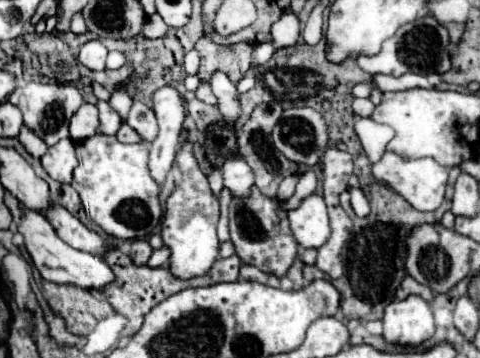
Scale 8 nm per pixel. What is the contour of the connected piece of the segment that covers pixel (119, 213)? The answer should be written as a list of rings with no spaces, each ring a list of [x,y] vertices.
[[[95,133],[75,145],[79,165],[73,171],[73,189],[79,193],[87,217],[105,233],[119,239],[147,239],[161,221],[159,185],[149,175],[147,145],[125,145],[117,137]]]

